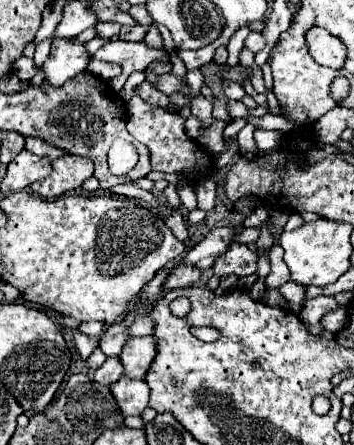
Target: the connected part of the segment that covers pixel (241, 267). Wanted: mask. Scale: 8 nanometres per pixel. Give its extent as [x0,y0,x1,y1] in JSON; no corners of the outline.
[213,245,257,277]

